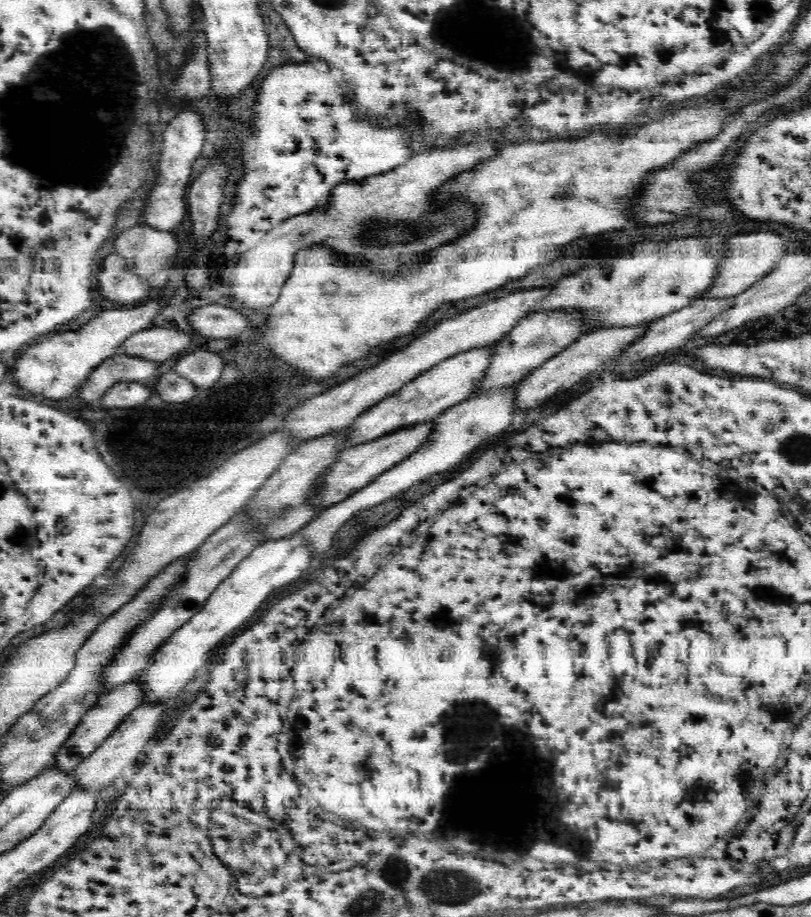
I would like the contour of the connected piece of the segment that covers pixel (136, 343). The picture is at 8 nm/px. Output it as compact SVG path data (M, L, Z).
M148 326L145 330L132 334L124 344L122 353L132 357L146 358L146 360L168 360L170 356L178 354L180 350L190 346L193 334L182 330L168 330L165 327Z

